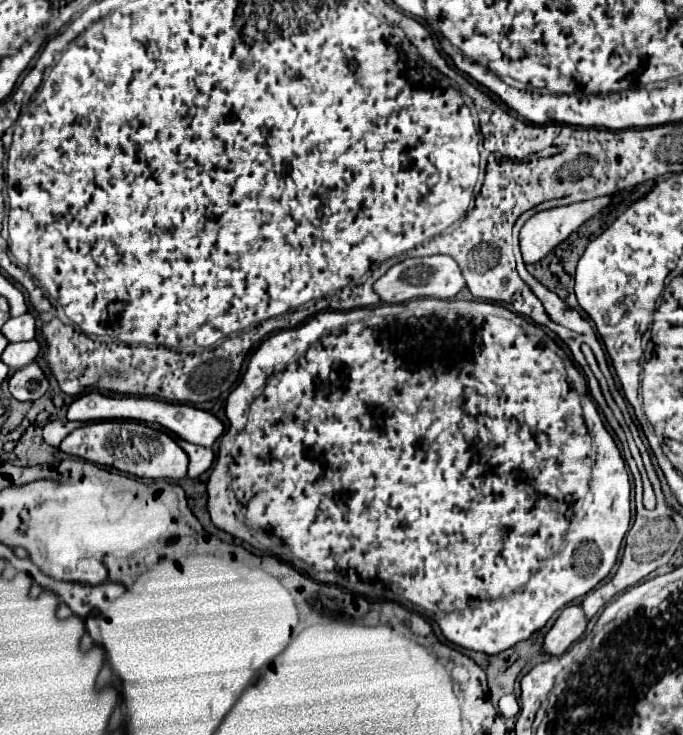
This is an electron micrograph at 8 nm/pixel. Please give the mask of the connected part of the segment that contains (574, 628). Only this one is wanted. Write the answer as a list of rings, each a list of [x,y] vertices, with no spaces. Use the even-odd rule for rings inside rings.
[[[571,605],[565,607],[563,613],[557,617],[549,633],[545,635],[545,645],[543,649],[549,655],[563,655],[571,643],[575,643],[583,631],[587,629],[589,619],[585,617],[581,605]]]

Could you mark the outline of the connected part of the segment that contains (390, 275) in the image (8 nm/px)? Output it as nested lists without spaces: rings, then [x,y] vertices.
[[[431,255],[405,259],[403,263],[393,265],[377,283],[375,291],[379,293],[383,303],[403,303],[417,297],[437,297],[437,299],[453,299],[465,287],[465,279],[461,275],[459,265],[449,255]]]

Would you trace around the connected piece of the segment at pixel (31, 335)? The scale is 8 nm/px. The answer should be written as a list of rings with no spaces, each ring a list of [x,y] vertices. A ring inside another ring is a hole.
[[[25,313],[21,317],[9,319],[1,333],[9,339],[9,341],[31,341],[35,339],[35,319],[31,313]]]

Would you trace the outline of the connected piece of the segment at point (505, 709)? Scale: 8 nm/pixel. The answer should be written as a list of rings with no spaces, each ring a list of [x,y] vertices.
[[[505,695],[505,697],[501,697],[499,709],[501,709],[501,713],[503,713],[505,717],[515,717],[515,715],[519,713],[519,703],[517,703],[515,695]]]

